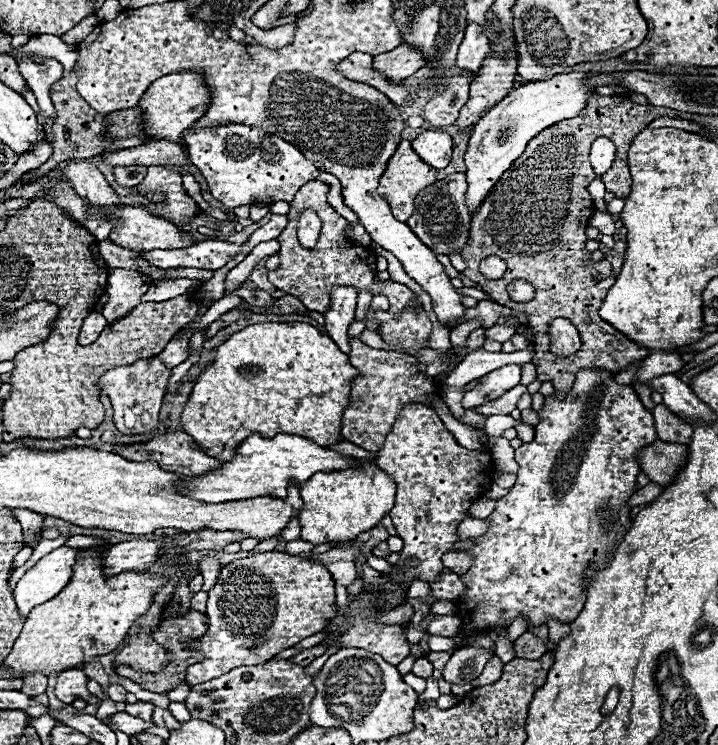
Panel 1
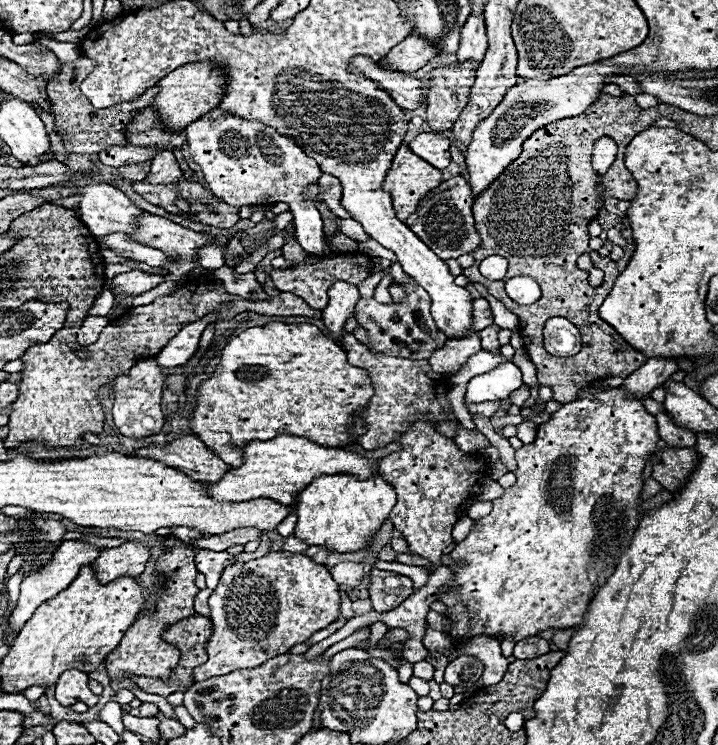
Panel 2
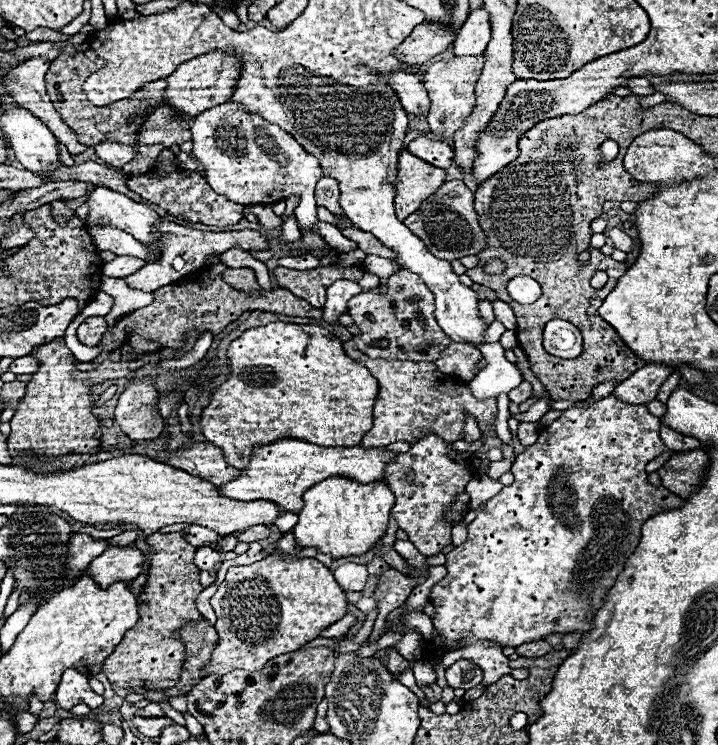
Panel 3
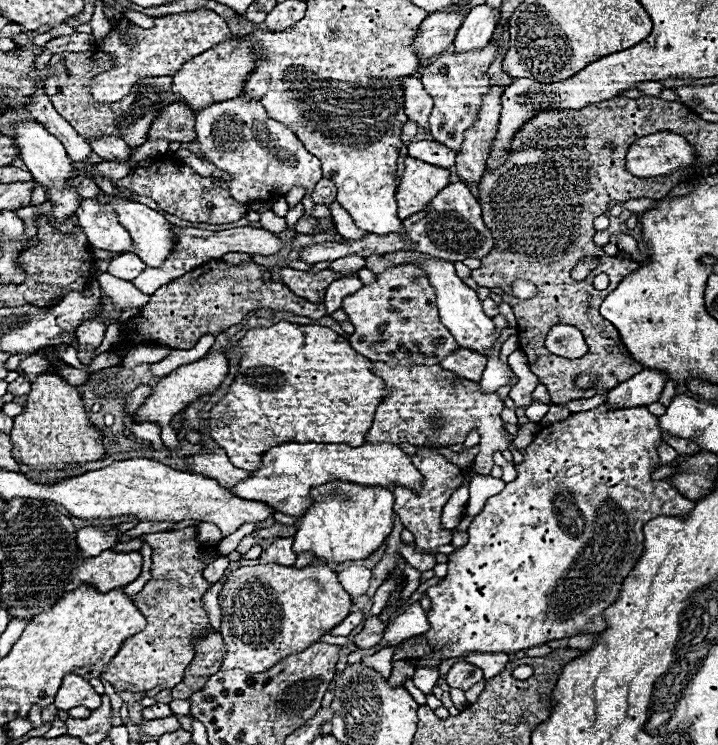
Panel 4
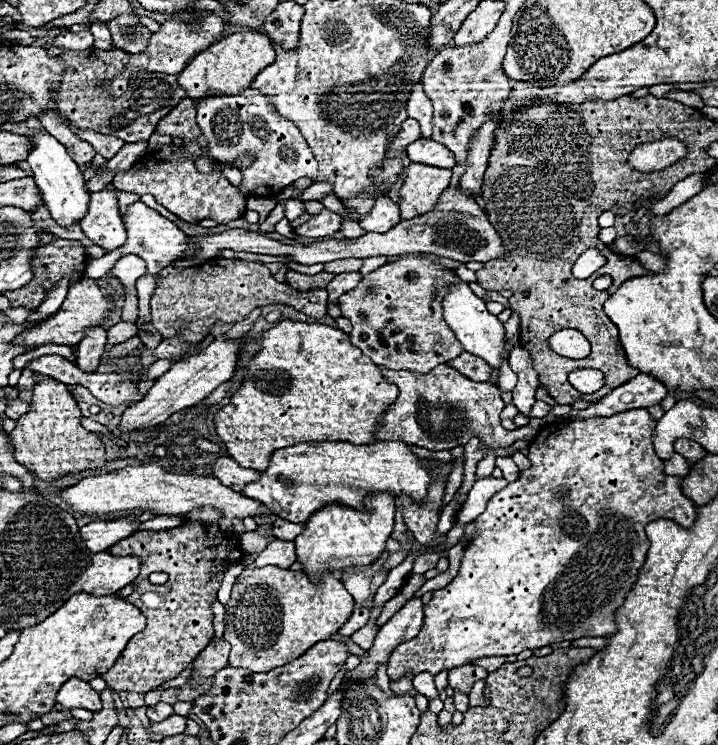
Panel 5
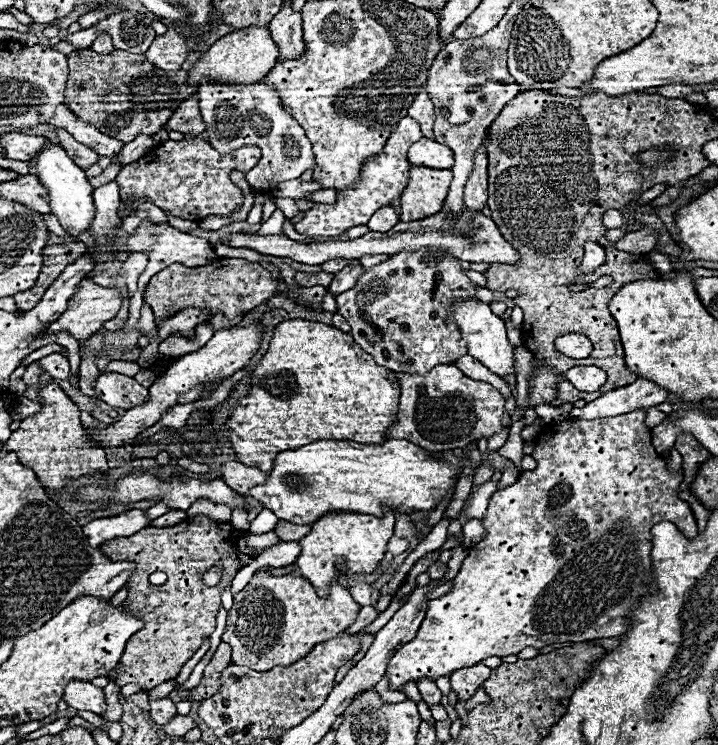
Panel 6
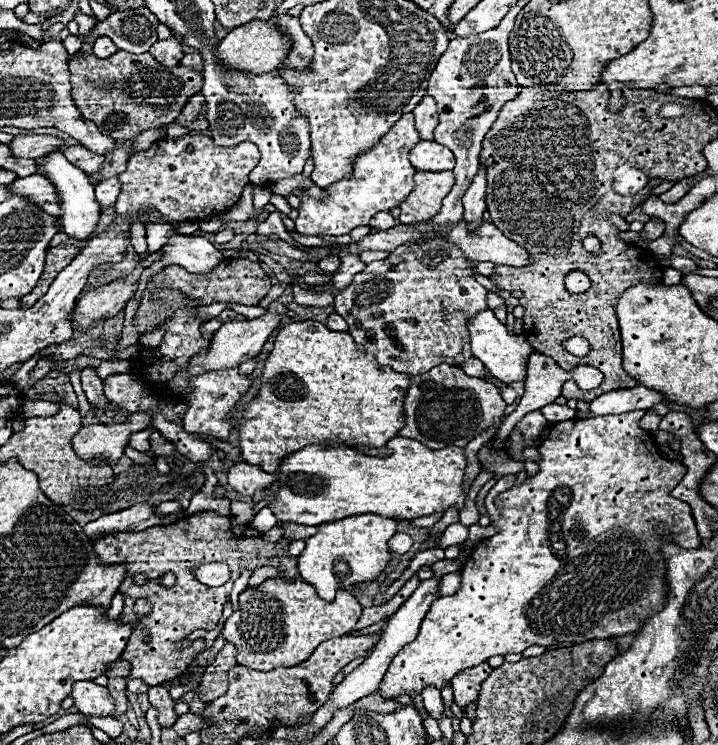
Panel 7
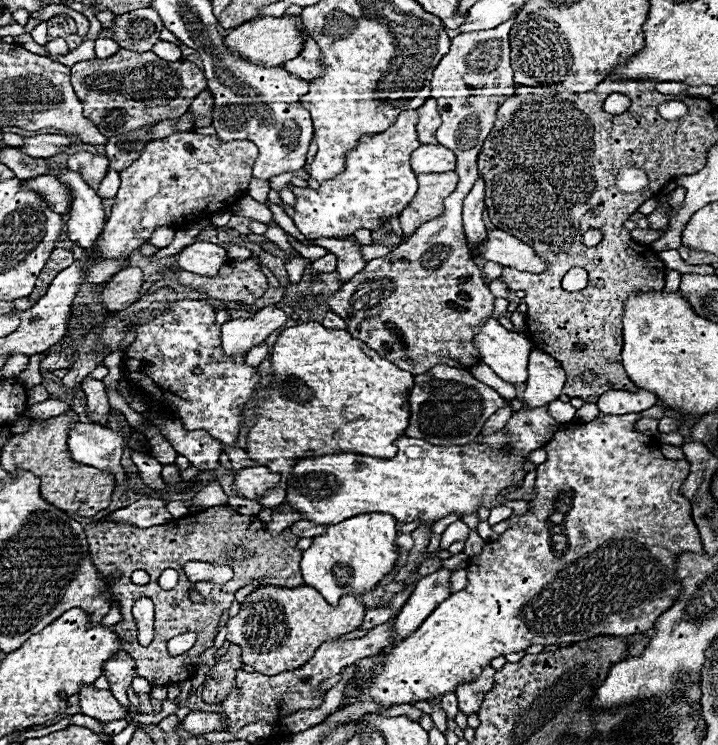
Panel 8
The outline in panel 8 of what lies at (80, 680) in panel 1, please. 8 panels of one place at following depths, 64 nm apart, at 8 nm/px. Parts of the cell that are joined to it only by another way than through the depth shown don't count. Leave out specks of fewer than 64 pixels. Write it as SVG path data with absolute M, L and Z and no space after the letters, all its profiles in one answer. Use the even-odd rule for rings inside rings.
M92 686L80 688L80 706L82 714L92 716L100 722L112 722L126 718L128 710L120 706L120 702L112 696L110 690L96 690Z

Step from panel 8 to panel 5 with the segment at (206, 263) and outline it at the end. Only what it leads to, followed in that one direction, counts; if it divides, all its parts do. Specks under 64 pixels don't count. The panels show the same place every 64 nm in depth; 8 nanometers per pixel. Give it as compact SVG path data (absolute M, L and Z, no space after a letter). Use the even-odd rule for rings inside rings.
M134 202L126 210L126 230L128 230L128 252L138 254L140 258L146 260L148 272L146 274L158 274L162 268L170 266L174 260L184 260L192 258L198 254L196 242L190 240L176 224L160 216L156 210L148 208L142 202ZM120 322L107 330L107 344L113 346L137 335L138 329L135 322Z

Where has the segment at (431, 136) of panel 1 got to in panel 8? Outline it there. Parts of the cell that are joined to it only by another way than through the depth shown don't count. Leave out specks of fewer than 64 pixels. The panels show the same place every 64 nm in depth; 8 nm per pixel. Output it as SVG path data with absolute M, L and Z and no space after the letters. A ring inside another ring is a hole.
M422 144L412 152L410 166L416 174L452 172L456 168L456 156L442 144Z

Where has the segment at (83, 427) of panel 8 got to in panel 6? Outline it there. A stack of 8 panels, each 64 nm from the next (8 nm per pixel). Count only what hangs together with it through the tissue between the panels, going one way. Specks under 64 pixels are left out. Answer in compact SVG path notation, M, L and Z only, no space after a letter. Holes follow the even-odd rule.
M262 322L248 324L244 328L238 328L238 326L222 328L222 330L214 332L212 340L206 346L202 346L200 350L196 350L192 354L186 354L180 360L176 360L172 364L172 368L168 368L160 376L160 380L156 380L150 386L150 400L146 404L126 410L126 414L124 414L124 418L120 422L112 424L112 426L106 426L104 430L86 430L86 438L90 442L94 442L94 446L98 446L98 448L106 448L106 450L116 452L116 448L122 446L126 440L136 438L142 430L146 430L152 424L156 424L170 406L188 404L188 402L198 400L200 394L202 394L202 388L204 388L202 384L204 382L212 382L216 378L232 376L234 372L244 368L248 364L248 360L258 352L264 334L266 334L266 330L264 330Z

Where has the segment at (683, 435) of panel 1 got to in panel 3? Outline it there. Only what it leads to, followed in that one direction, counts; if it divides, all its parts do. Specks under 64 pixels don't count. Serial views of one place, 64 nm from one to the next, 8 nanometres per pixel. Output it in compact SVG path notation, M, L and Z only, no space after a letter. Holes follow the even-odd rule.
M662 426L662 428L660 428L660 438L662 438L662 442L666 444L666 448L670 448L670 450L674 450L674 452L686 452L686 450L696 450L696 448L700 448L700 442L698 442L698 440L694 440L694 438L690 438L690 436L682 436L682 434L670 430L668 426Z

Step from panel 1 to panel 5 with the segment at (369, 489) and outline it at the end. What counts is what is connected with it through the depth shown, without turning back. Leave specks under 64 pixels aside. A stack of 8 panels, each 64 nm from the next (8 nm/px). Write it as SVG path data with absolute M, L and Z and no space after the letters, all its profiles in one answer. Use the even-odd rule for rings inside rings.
M388 494L368 496L366 508L370 512L358 512L346 506L326 506L306 522L304 532L294 540L294 544L298 562L302 562L302 572L306 572L312 582L318 584L326 572L368 566L384 552L386 540L394 528L394 498Z

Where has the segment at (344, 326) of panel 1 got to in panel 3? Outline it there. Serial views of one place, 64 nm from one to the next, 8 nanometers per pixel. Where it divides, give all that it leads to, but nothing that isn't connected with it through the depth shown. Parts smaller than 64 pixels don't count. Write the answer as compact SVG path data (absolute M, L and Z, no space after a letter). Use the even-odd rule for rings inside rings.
M336 280L326 290L326 304L324 304L324 320L330 324L338 322L338 316L346 312L346 304L350 296L356 296L362 292L358 282L354 280Z

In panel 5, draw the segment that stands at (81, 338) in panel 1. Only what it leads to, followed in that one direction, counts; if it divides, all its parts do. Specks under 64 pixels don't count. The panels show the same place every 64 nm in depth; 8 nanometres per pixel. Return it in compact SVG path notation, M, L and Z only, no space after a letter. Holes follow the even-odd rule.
M100 326L90 328L90 332L86 332L84 340L78 344L78 358L76 358L78 368L82 368L82 372L96 372L100 358L104 354L104 346L106 346L106 330Z

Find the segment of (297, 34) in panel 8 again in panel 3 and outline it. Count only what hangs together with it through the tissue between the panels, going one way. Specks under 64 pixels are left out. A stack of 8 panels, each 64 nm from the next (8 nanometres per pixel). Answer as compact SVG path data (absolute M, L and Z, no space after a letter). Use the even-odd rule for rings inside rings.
M212 50L208 54L202 54L198 58L192 58L184 64L180 64L166 80L168 80L168 88L166 88L166 98L164 102L172 108L176 108L182 116L186 118L194 118L198 116L198 112L204 112L206 108L212 108L214 104L222 104L228 102L234 94L236 82L240 78L242 72L242 58L230 52L220 52L220 50Z

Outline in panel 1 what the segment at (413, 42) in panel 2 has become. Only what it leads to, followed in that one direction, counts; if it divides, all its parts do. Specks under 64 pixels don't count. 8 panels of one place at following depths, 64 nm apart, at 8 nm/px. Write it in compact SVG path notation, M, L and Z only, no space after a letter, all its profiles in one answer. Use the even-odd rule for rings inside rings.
M406 42L374 58L374 68L382 74L388 74L388 80L404 80L412 76L416 70L420 70L424 64L426 64L424 54Z

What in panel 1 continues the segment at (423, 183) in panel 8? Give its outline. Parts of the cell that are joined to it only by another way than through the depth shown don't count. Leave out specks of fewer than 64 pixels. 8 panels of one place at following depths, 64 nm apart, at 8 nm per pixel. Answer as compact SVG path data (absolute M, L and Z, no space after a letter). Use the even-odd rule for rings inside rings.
M408 140L400 142L378 184L378 192L388 200L396 220L406 222L410 218L418 192L434 184L436 174L438 170L430 168L412 152Z

